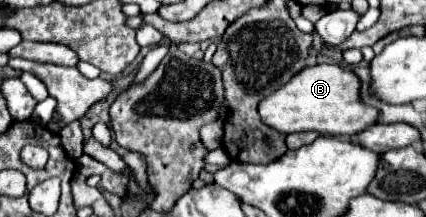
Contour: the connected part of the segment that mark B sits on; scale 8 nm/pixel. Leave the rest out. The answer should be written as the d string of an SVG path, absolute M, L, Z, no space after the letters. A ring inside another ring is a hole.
M315 64L295 74L287 86L259 104L261 120L279 132L317 130L331 136L353 136L377 122L379 110L361 102L361 80L351 68L337 64Z

